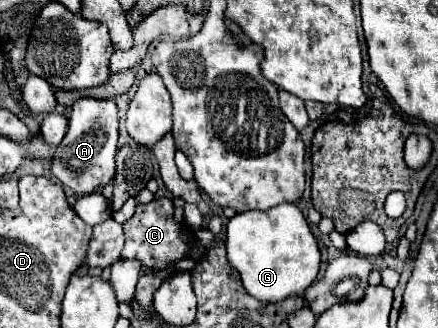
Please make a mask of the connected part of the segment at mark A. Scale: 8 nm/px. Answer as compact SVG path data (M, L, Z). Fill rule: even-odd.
M81 98L69 108L69 130L51 160L51 172L73 194L93 194L113 178L117 152L117 124L119 116L115 100Z

